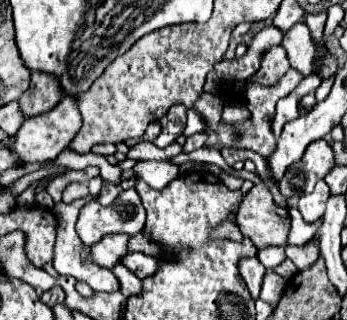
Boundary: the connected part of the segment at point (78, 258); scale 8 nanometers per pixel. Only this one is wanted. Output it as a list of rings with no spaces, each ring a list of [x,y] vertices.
[[[89,195],[85,198],[76,200],[71,204],[63,204],[63,202],[59,202],[59,204],[53,208],[53,212],[55,212],[57,220],[59,220],[59,234],[57,234],[57,242],[55,242],[55,258],[53,258],[53,266],[55,266],[57,274],[73,276],[73,278],[77,278],[77,280],[83,280],[83,282],[87,282],[95,292],[115,292],[115,290],[119,290],[119,280],[115,278],[115,274],[113,274],[111,270],[101,268],[101,266],[93,260],[93,256],[91,256],[91,248],[85,246],[85,244],[79,240],[77,232],[75,232],[75,220],[77,220],[77,216],[79,216],[79,210],[81,210],[87,202],[96,199],[97,196],[94,197]]]

